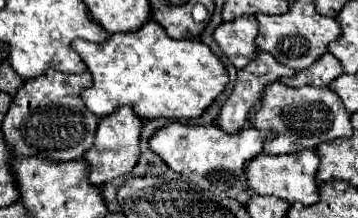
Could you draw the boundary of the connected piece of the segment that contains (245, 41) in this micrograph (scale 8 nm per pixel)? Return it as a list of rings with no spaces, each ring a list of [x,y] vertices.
[[[237,17],[235,21],[221,23],[213,37],[221,45],[223,53],[229,57],[229,61],[243,69],[249,61],[253,61],[257,47],[255,37],[259,33],[259,23],[255,17]]]

